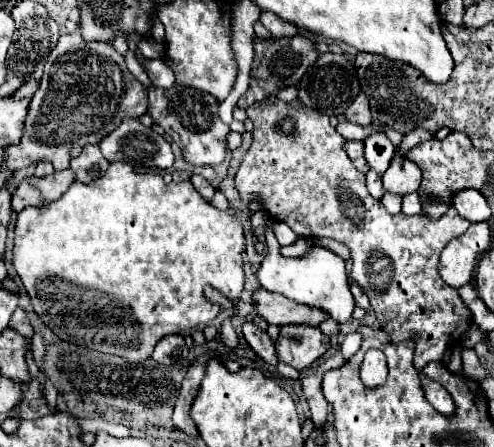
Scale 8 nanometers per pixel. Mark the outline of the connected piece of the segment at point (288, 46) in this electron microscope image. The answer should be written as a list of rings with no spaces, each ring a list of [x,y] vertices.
[[[295,36],[295,38],[255,38],[255,70],[251,70],[251,84],[245,92],[245,100],[239,100],[239,108],[249,108],[253,102],[261,102],[269,96],[277,96],[281,88],[299,84],[305,70],[317,60],[317,50],[309,38]]]

